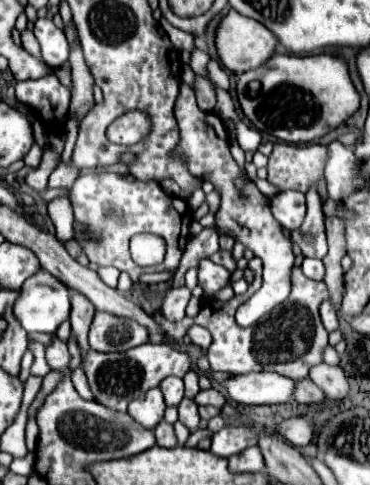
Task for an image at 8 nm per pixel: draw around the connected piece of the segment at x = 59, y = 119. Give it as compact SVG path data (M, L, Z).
M54 74L18 82L16 98L34 110L48 134L64 132L70 106L70 88L66 88Z

